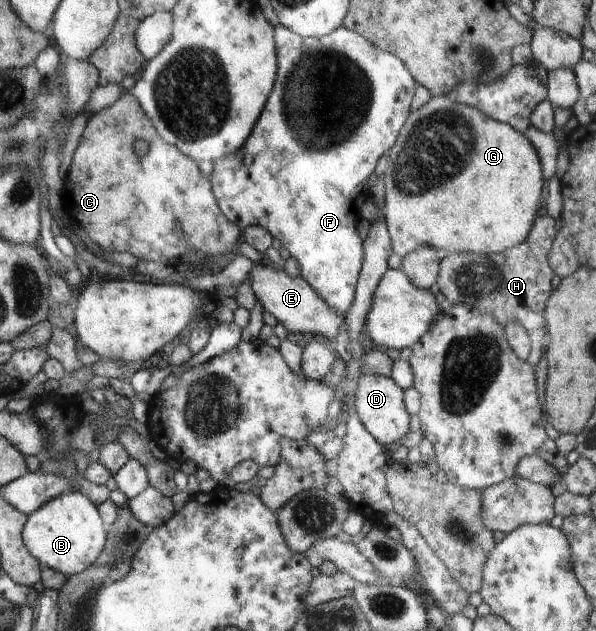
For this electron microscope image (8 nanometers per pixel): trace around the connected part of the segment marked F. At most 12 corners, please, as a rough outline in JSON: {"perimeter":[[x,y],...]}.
{"perimeter":[[343,26],[273,34],[261,124],[213,163],[343,318],[359,208],[416,80]]}

